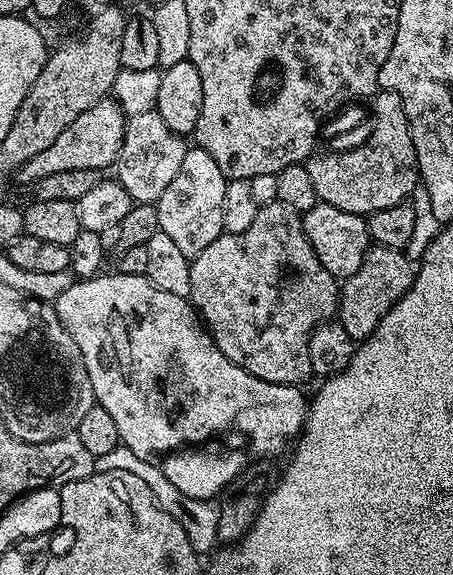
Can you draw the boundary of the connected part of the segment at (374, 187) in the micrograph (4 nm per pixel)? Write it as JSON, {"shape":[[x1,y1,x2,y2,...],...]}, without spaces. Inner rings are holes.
{"shape":[[376,91,369,103,369,115,371,132,364,143,356,142,346,149,334,149,335,151,319,149,305,161,309,177,313,180,313,189,317,189,319,202,333,205,336,209,345,209,345,213,357,213,364,217,377,213,377,209,389,209,389,205,408,202,413,189,421,183,409,117,405,117,405,105,401,105,401,97,392,91]]}

